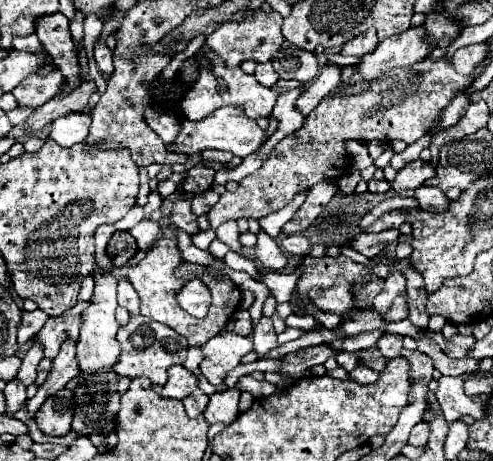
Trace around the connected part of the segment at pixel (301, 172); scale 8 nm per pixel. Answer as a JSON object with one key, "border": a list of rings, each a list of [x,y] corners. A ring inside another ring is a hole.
{"border":[[[424,59],[406,69],[392,69],[358,97],[340,99],[334,93],[324,97],[318,105],[324,111],[314,109],[306,117],[306,127],[284,137],[256,173],[244,177],[234,193],[224,191],[220,195],[220,201],[206,213],[210,229],[218,229],[224,221],[240,217],[262,219],[286,207],[298,191],[320,181],[342,177],[350,167],[346,149],[342,145],[344,139],[356,139],[364,143],[372,139],[380,143],[402,139],[408,145],[414,143],[430,131],[430,125],[434,125],[438,117],[442,117],[440,113],[446,109],[446,105],[450,105],[454,93],[458,93],[458,89],[466,89],[466,85],[472,83],[474,79],[456,73],[450,61]]]}

